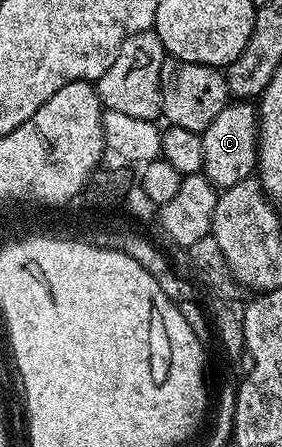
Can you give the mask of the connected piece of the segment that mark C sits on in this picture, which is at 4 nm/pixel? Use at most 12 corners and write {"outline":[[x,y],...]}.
{"outline":[[230,101],[202,133],[217,189],[253,178],[258,107]]}

